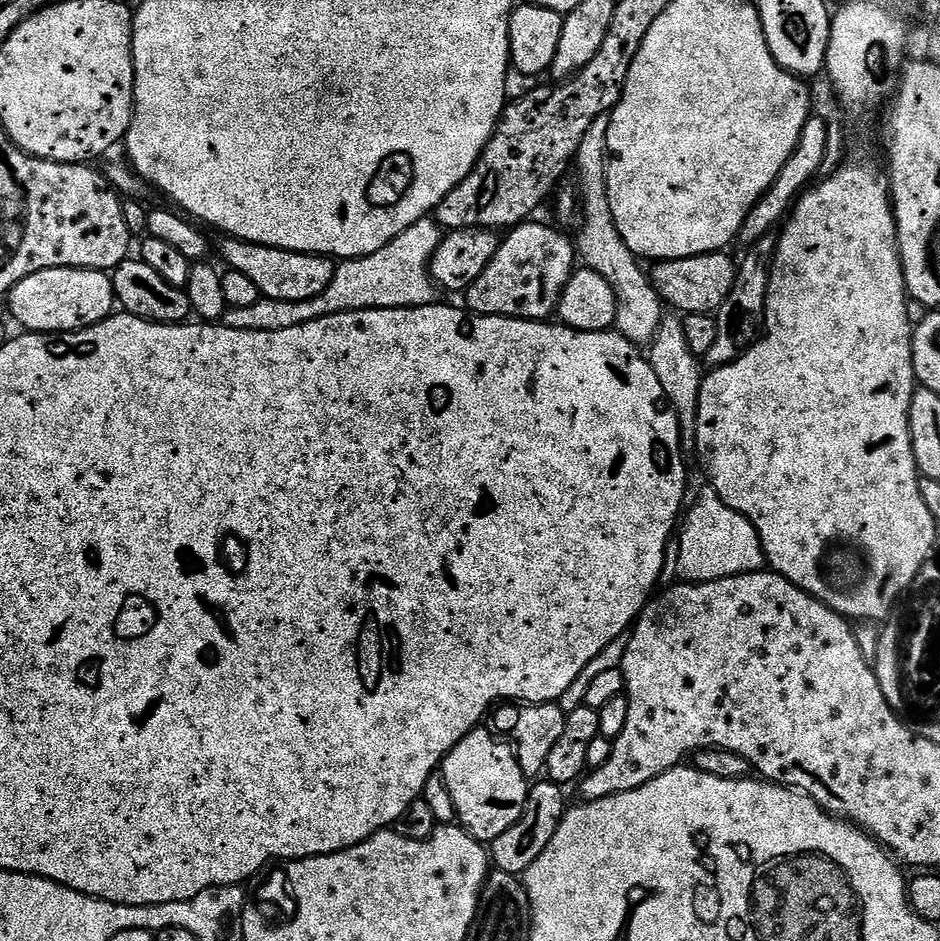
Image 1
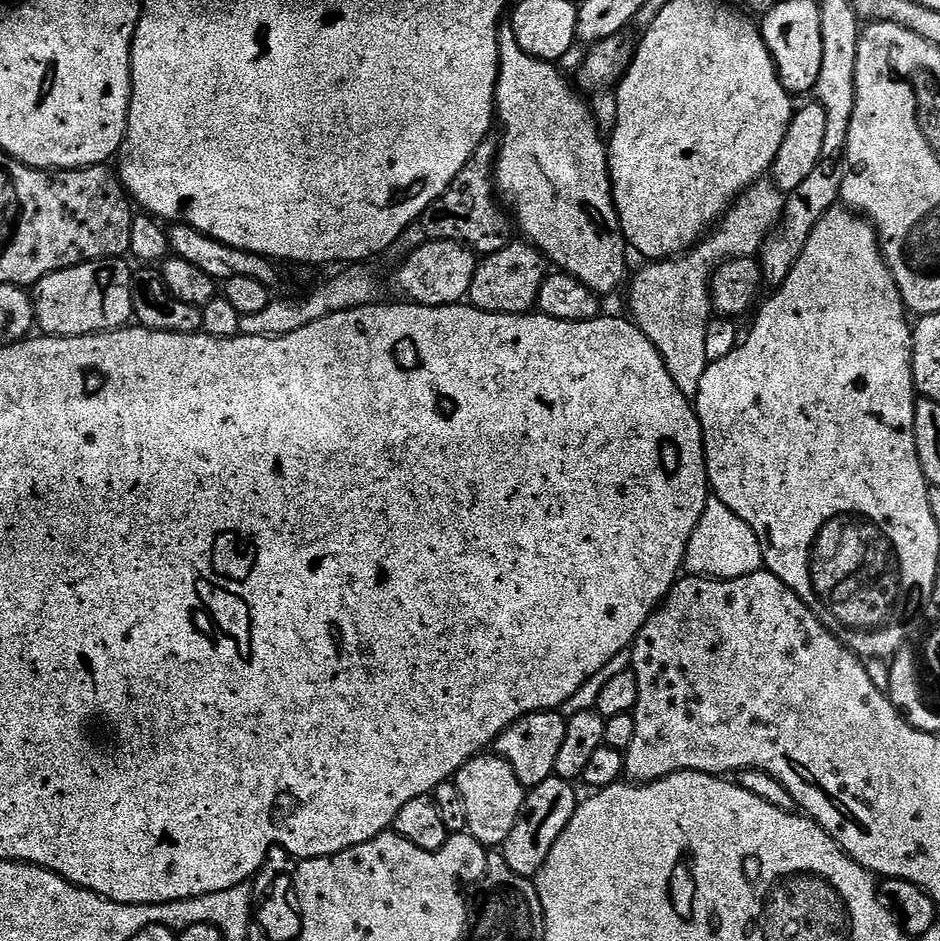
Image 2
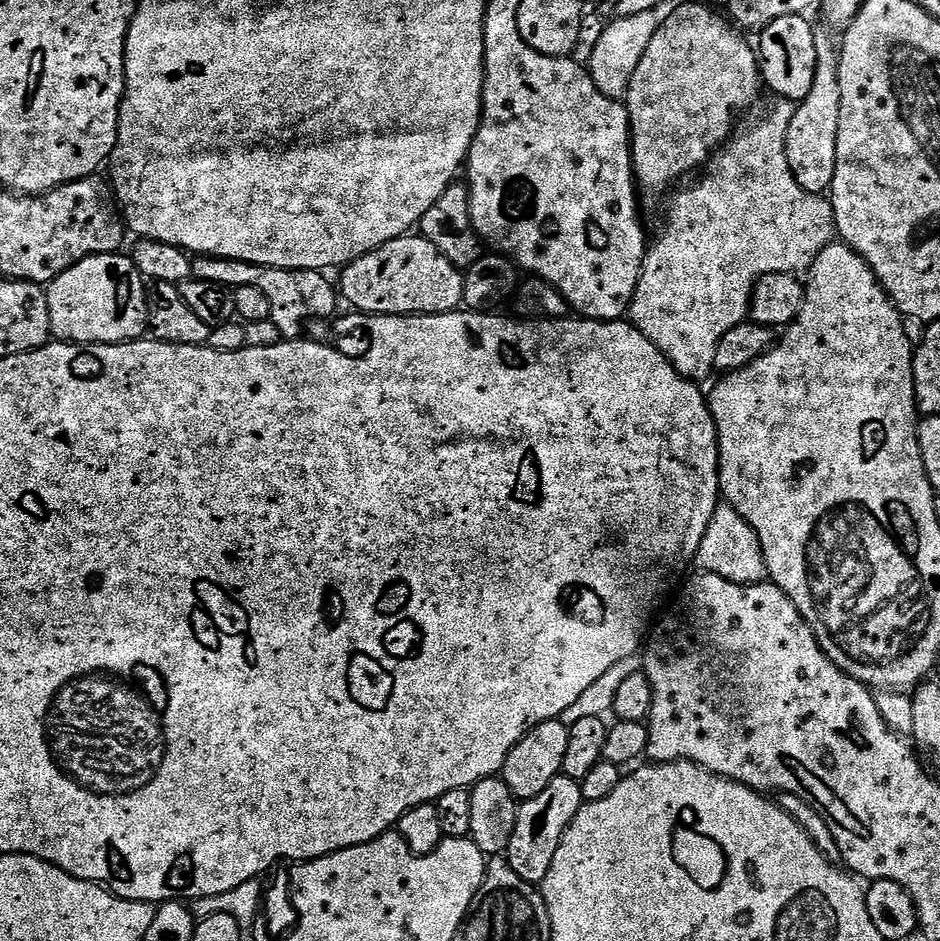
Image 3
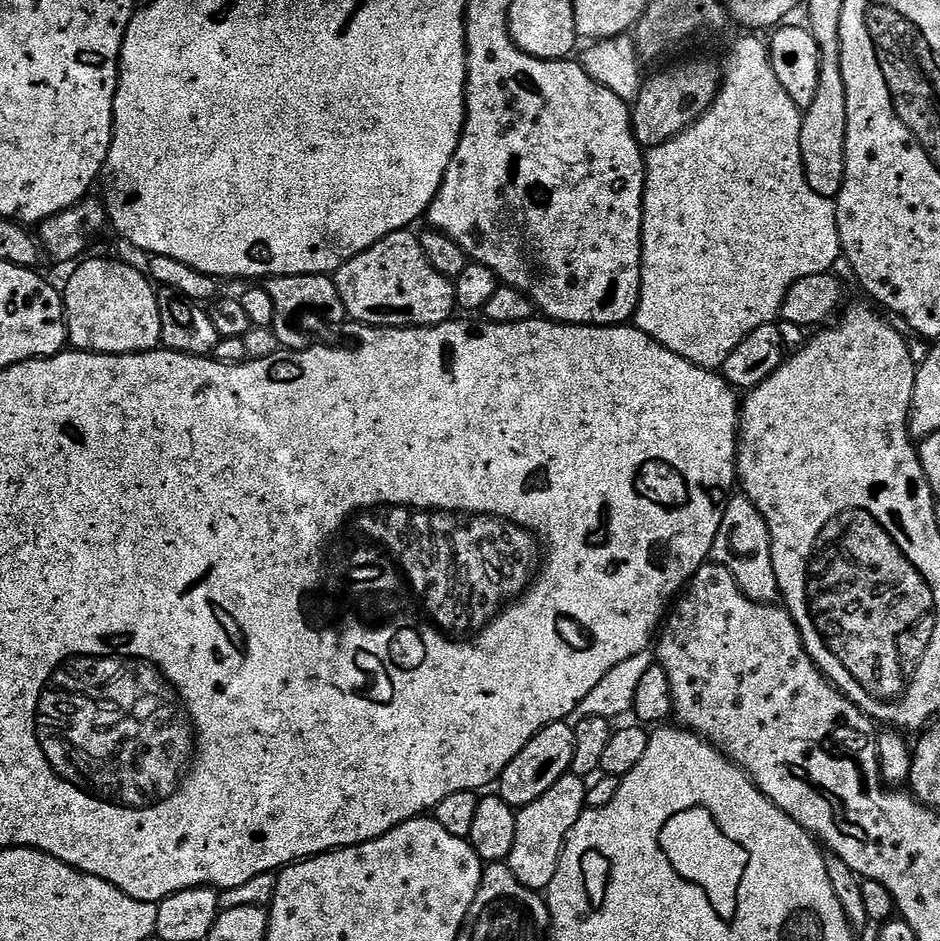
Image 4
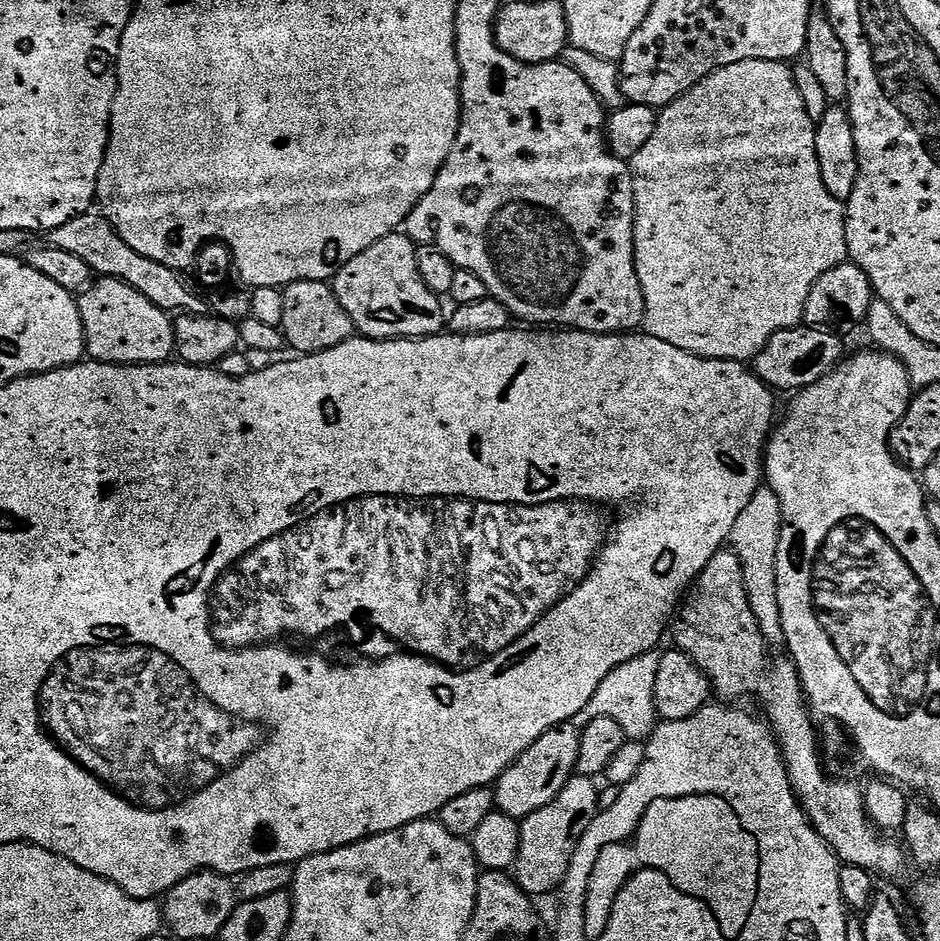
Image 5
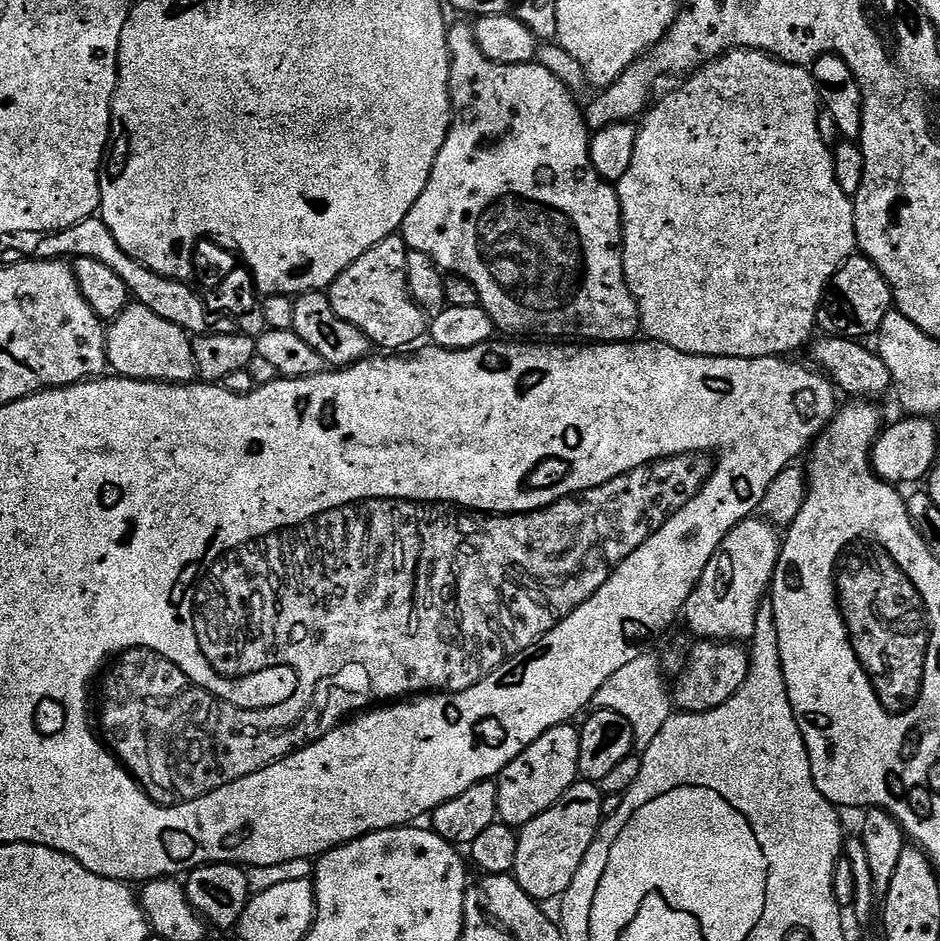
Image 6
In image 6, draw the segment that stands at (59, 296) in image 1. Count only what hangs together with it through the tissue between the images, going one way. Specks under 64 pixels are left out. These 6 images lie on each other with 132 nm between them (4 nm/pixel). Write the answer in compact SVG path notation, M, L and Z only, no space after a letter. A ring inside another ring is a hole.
M132 302L106 328L108 368L131 380L158 380L162 384L186 384L197 379L194 350L189 333L174 322L158 318L154 310Z

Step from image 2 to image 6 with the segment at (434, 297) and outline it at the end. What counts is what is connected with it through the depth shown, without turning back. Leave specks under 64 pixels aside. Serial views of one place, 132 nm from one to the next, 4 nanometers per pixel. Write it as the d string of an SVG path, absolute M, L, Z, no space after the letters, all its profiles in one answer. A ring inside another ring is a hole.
M403 235L388 236L378 246L366 250L327 289L334 314L365 332L369 341L380 350L404 350L407 344L425 339L430 328L429 317L412 301L406 278L406 258L410 249Z

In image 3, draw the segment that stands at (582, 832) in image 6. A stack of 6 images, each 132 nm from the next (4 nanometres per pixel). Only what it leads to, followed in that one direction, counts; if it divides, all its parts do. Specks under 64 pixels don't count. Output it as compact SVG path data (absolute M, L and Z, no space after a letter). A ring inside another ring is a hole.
M563 774L554 778L538 798L530 798L519 805L516 814L514 834L508 843L506 859L508 865L528 884L543 884L546 874L550 874L550 862L554 862L554 854L558 850L558 842L564 840L564 832L572 825L580 809L585 807L581 781L572 780Z

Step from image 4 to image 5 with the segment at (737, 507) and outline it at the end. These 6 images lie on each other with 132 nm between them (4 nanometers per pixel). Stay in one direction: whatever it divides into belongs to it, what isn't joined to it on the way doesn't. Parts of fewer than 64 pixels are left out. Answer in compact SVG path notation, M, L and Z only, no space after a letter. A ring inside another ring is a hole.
M762 486L756 491L754 498L750 498L746 510L738 514L738 522L734 522L734 530L730 537L731 551L735 552L742 566L742 578L750 610L754 610L754 618L769 646L784 644L782 610L778 610L778 542L783 525L778 494L774 494L774 490L767 486Z

